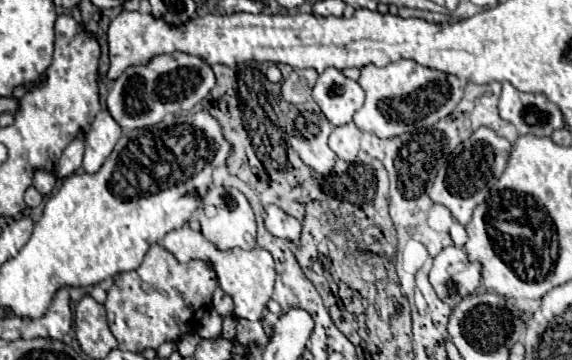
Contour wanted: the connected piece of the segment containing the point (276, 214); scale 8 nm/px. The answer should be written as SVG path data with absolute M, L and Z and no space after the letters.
M266 206L264 224L266 224L266 230L272 232L274 236L278 236L278 238L292 240L292 242L298 242L300 240L302 222L296 220L294 216L290 216L290 214L286 214L278 206Z

